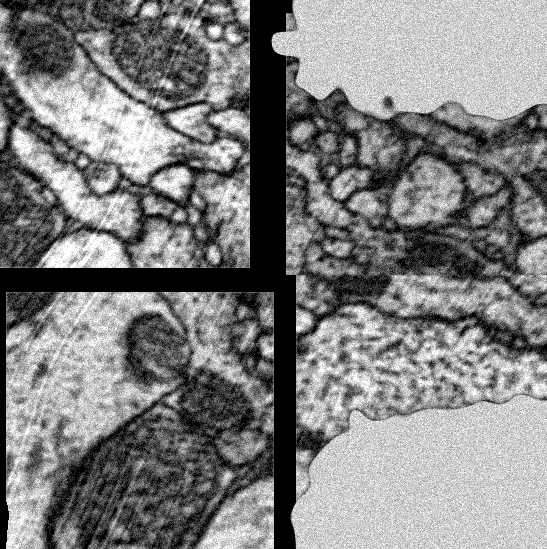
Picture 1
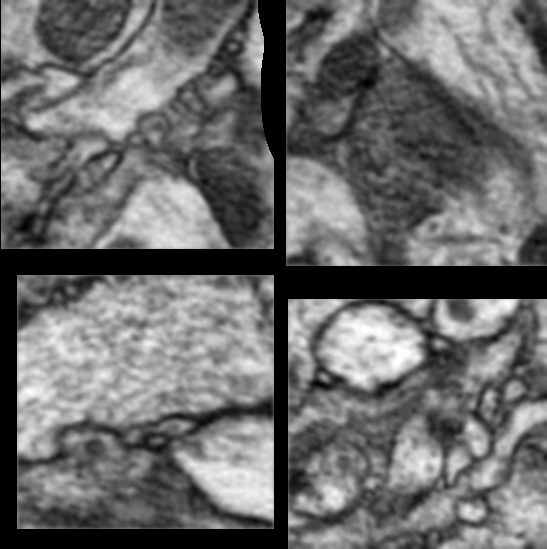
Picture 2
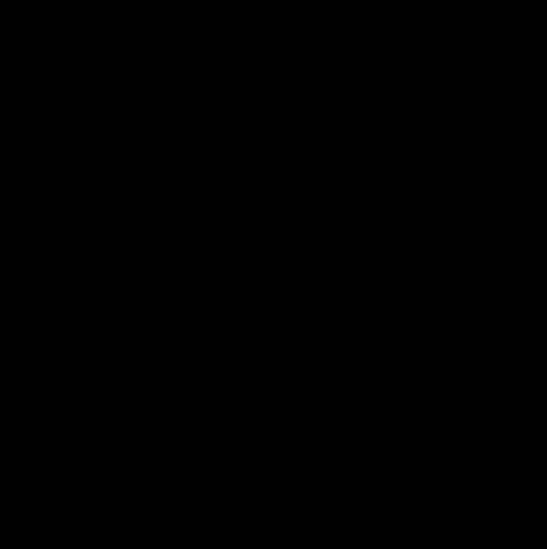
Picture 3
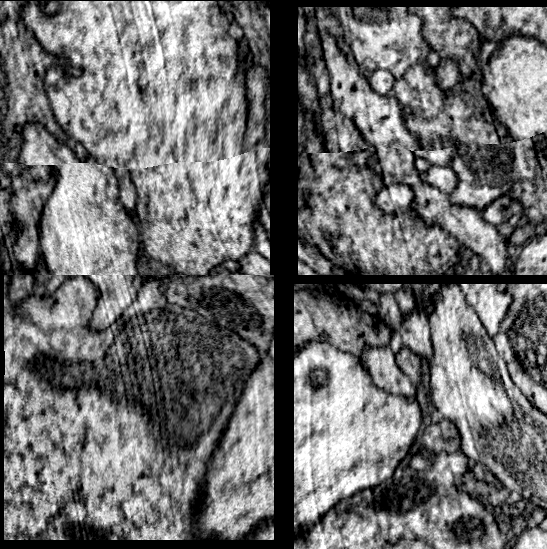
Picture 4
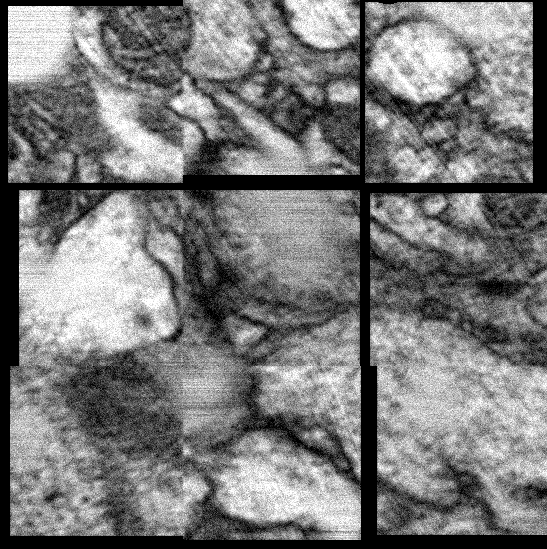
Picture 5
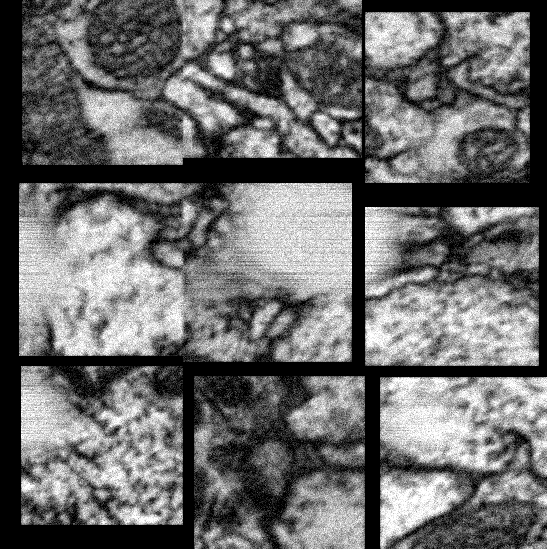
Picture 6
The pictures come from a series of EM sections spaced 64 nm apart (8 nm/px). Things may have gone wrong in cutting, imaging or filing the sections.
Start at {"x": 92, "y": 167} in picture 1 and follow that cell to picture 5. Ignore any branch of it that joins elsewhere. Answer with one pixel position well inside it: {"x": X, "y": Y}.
{"x": 89, "y": 169}

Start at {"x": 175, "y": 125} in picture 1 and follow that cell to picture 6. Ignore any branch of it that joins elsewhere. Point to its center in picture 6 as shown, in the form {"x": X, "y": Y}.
{"x": 182, "y": 91}

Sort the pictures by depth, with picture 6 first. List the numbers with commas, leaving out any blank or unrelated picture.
6, 5, 4, 2, 1

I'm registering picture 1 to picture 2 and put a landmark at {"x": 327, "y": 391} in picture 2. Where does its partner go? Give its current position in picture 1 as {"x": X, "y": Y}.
{"x": 532, "y": 137}

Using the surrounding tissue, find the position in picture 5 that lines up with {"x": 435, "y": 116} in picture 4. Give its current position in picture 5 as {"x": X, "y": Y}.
{"x": 389, "y": 156}

